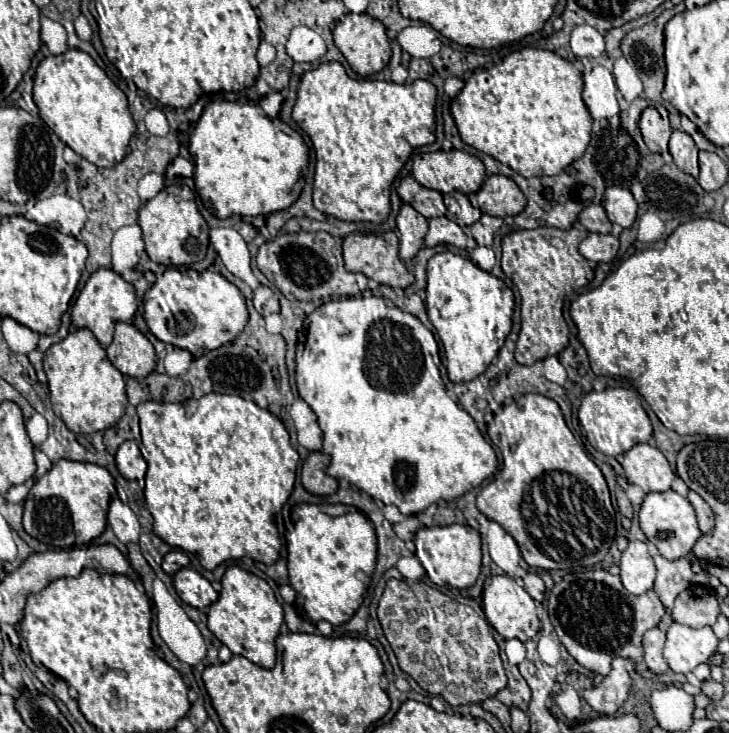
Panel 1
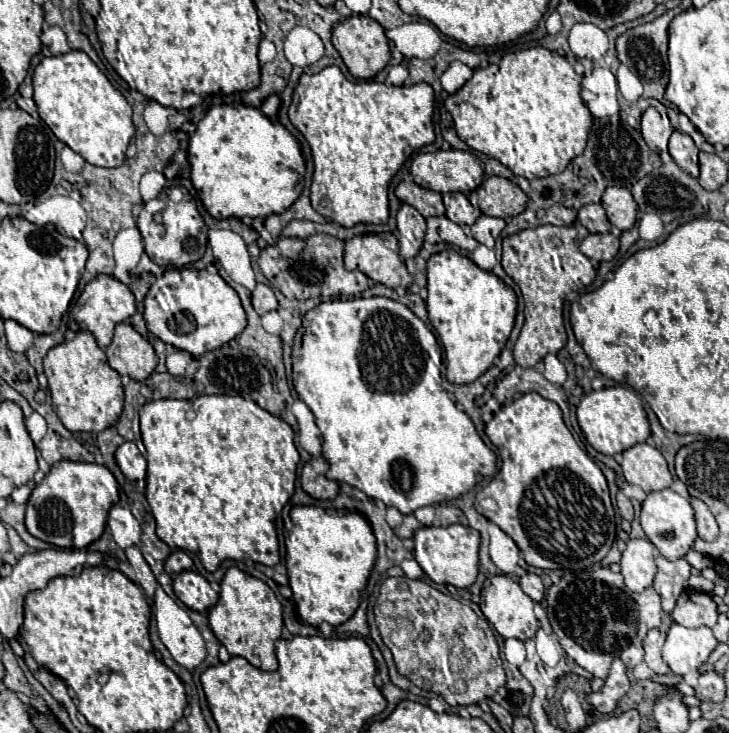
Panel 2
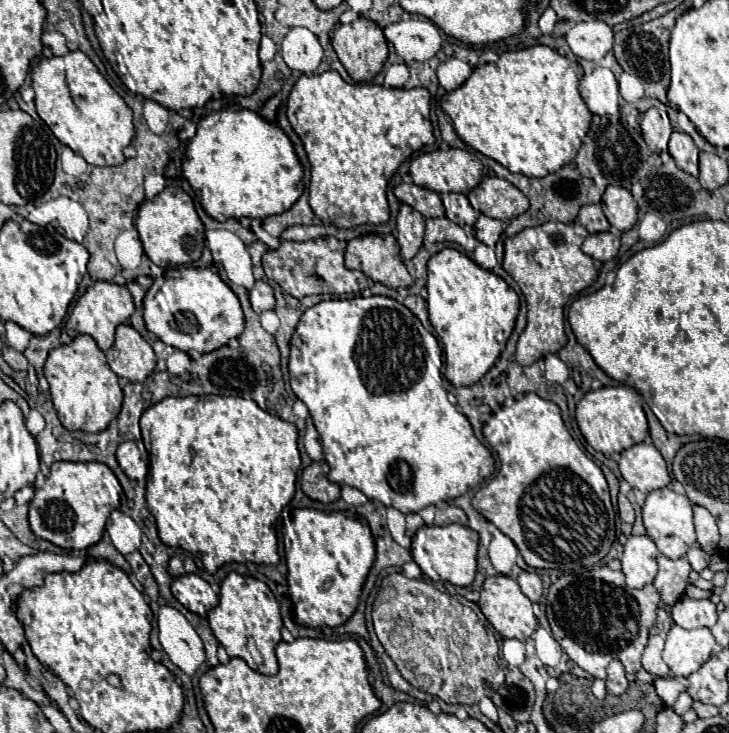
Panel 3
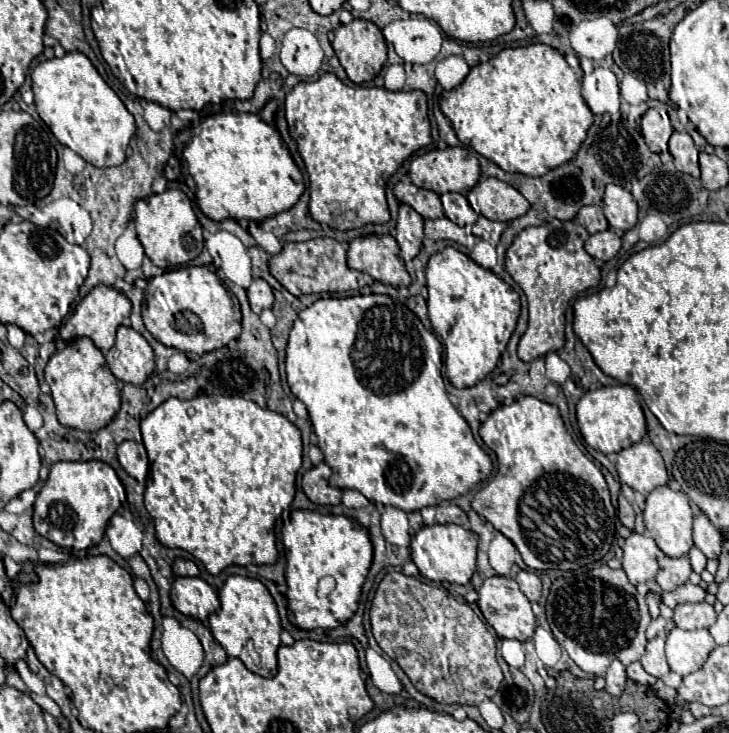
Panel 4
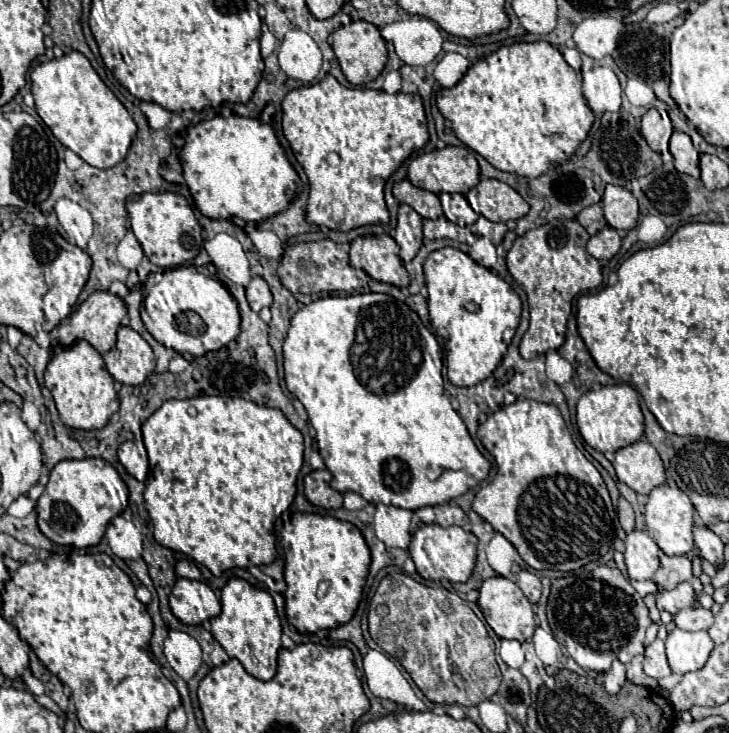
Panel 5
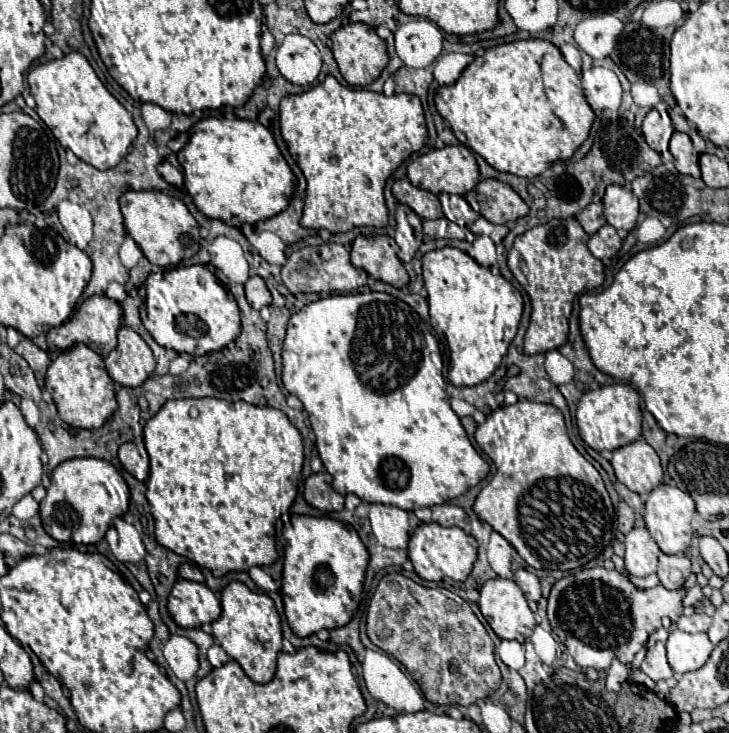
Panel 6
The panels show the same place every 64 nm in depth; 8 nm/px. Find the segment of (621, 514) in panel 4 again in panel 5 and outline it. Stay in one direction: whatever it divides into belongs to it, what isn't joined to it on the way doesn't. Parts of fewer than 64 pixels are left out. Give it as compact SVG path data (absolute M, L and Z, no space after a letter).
M620 496L620 502L618 502L618 520L620 520L620 524L626 532L634 530L634 510L626 502L626 498L622 498L622 496Z

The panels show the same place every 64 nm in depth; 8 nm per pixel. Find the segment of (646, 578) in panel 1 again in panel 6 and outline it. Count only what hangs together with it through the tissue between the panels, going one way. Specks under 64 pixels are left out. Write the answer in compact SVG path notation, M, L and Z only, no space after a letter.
M634 528L632 532L628 532L624 546L626 546L624 554L626 570L630 572L630 576L644 578L656 572L660 548L646 528Z

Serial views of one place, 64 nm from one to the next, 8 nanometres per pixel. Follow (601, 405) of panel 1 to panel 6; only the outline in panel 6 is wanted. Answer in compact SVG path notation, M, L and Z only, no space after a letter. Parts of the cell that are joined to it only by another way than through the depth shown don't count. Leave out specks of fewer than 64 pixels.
M610 384L586 392L578 402L576 424L582 440L596 452L616 450L620 446L638 440L642 434L642 412L638 390L630 384Z

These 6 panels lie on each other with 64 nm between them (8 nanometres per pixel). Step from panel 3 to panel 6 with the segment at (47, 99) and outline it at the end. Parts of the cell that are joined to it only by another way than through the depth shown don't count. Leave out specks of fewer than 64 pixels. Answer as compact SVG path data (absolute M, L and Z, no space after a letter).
M70 52L60 60L50 60L32 68L28 84L36 100L38 116L52 130L56 140L80 160L98 170L108 170L128 154L138 134L132 114L106 90L80 52Z

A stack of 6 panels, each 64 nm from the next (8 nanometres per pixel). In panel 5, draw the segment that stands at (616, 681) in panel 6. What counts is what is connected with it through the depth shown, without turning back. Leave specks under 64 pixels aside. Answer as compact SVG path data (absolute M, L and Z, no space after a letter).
M620 660L612 662L612 668L604 674L604 688L608 694L618 694L626 682L626 666Z

